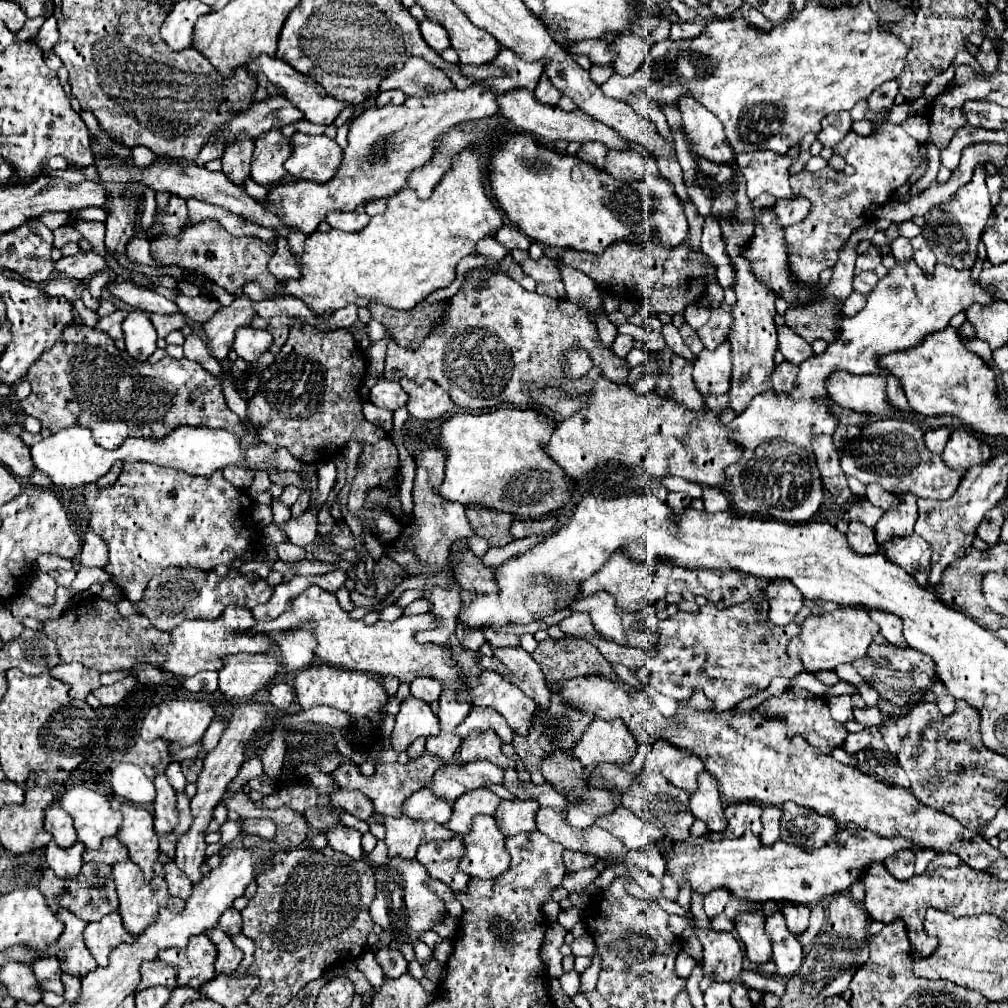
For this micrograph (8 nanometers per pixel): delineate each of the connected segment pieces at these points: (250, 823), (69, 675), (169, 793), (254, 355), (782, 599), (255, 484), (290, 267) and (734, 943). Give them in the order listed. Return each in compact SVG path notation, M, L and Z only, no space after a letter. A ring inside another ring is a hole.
M246 819L242 831L254 833L260 837L274 837L276 835L276 823L272 819Z
M58 663L58 665L50 667L50 675L68 683L72 687L70 695L76 699L86 699L86 695L92 689L100 687L100 681L98 681L100 673L86 669L80 663Z
M156 775L156 801L154 801L154 827L156 833L170 833L176 827L176 793L166 775Z
M242 327L236 331L236 341L234 341L234 351L238 357L242 357L246 363L256 361L262 353L266 353L272 345L272 335L262 329L254 327Z
M774 581L768 585L768 603L770 603L770 623L774 625L788 625L794 621L796 613L802 609L804 605L804 597L800 595L800 591L796 591L792 587L792 583L784 583L784 581Z
M257 471L247 493L259 504L271 506L272 497L268 492L270 486L271 481L268 473L265 471Z
M278 237L276 239L276 253L272 255L268 263L270 273L276 277L278 283L286 283L290 279L300 279L300 269L296 267L296 261L292 259L292 253L288 251L288 245Z
M696 929L704 947L704 973L714 975L716 981L734 981L742 969L740 941L730 931Z

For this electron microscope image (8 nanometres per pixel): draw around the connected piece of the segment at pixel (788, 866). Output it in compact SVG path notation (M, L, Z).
M746 831L740 839L722 839L722 841L710 841L708 837L690 837L686 841L672 841L668 847L662 849L662 855L666 859L666 869L672 873L674 881L678 885L686 883L690 889L698 895L706 895L712 889L728 889L736 899L744 901L792 901L792 903L804 903L814 905L818 901L824 901L836 893L846 891L860 871L872 861L884 861L892 853L910 847L906 839L880 839L878 835L872 835L870 831L844 831L844 835L834 835L830 843L826 843L820 851L804 851L800 847L792 847L784 841L776 841L770 847L760 845L760 837Z

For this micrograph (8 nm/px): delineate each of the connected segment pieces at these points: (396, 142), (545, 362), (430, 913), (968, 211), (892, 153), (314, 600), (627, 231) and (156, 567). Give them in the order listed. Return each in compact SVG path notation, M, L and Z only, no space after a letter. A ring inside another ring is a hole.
M500 47L490 65L500 67L504 71L502 77L488 77L472 83L468 89L448 89L440 93L434 93L432 87L424 87L422 97L412 95L402 105L386 105L382 109L374 107L360 113L352 121L348 147L342 153L342 167L336 173L336 179L322 185L312 181L280 183L280 187L270 189L266 207L272 207L272 211L276 211L280 219L288 223L288 227L296 227L298 231L310 235L316 231L320 221L326 219L328 211L354 211L362 203L396 195L408 185L408 175L414 169L432 161L440 135L448 133L448 129L458 123L496 115L496 97L502 93L514 89L534 91L544 63L546 61L526 63L514 51Z
M480 269L466 273L464 285L450 299L446 323L436 327L416 351L404 351L388 341L384 367L384 377L388 379L398 381L410 377L416 383L424 383L426 379L440 383L440 387L450 393L452 401L466 411L498 407L500 403L540 407L530 395L530 385L538 389L552 387L564 391L568 397L578 397L586 395L592 389L592 381L598 377L622 385L626 375L626 361L600 345L596 325L584 307L564 299L542 297L536 291L530 293L504 273ZM482 279L486 281L484 287L480 287ZM568 347L586 349L594 361L590 373L576 381L560 375L562 351Z
M388 857L388 863L374 867L376 897L370 905L370 917L398 943L416 943L424 931L442 923L448 915L444 901L428 889L428 871L416 859L406 861L402 857Z
M978 165L974 171L974 177L966 185L962 185L950 201L946 201L942 205L934 205L924 215L922 237L928 241L928 247L934 251L938 263L952 265L956 269L970 269L974 265L976 245L984 231L984 223L986 223L988 215L992 213L990 195L988 195L984 179L986 179L986 169L982 165Z
M882 123L880 129L868 137L862 137L850 131L832 151L840 155L848 165L856 169L854 175L838 173L830 167L824 167L816 173L796 173L790 175L794 195L808 195L812 209L804 221L800 221L800 243L790 245L788 249L788 267L792 279L802 287L814 287L824 269L832 269L838 261L840 249L846 245L848 237L860 225L868 223L868 215L874 215L880 203L876 199L890 199L890 195L908 183L914 169L920 165L920 145L912 139L900 125ZM806 183L806 185L798 185Z
M318 585L308 587L304 593L292 599L292 605L288 611L284 611L280 617L266 621L266 623L256 623L248 633L278 633L278 631L288 631L288 629L298 629L302 625L312 625L314 627L314 637L318 641L316 647L316 659L320 659L326 665L332 667L342 667L342 669L352 669L352 671L362 671L378 677L396 677L400 683L412 683L416 677L432 677L442 683L442 687L448 689L460 689L462 683L468 687L476 685L478 673L488 669L496 673L506 673L506 667L496 659L496 657L478 657L476 665L476 651L464 651L460 655L460 669L452 667L452 655L444 651L444 647L436 645L420 645L414 639L414 633L418 629L428 629L432 627L432 615L410 615L410 617L400 617L392 623L386 621L376 621L374 625L366 625L364 621L350 619L346 611L340 609L336 595L320 589Z
M504 135L492 145L490 161L490 185L506 211L508 219L520 227L530 239L548 247L588 251L602 255L606 247L616 241L638 243L642 235L652 235L652 243L674 249L688 239L690 225L684 215L684 205L676 197L674 187L662 177L648 177L644 181L620 181L606 171L596 171L588 163L582 163L574 155L560 155L538 145L530 135Z
M124 463L124 471L112 487L84 487L84 505L92 511L90 529L108 545L108 563L104 571L130 603L138 603L148 587L148 581L166 567L188 565L202 571L214 569L218 563L244 559L244 555L254 551L262 541L262 531L252 519L254 501L246 493L232 487L232 483L222 477L222 471L216 471L212 477L200 477L154 463Z

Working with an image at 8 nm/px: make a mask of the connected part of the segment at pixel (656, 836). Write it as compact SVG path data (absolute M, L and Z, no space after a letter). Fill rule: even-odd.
M622 807L622 813L612 811L612 815L606 815L596 825L610 831L614 837L618 837L622 843L626 843L628 849L644 849L646 845L658 843L660 839L664 839L664 833L658 827L642 821L626 807ZM612 815L614 815L614 819L608 819Z

